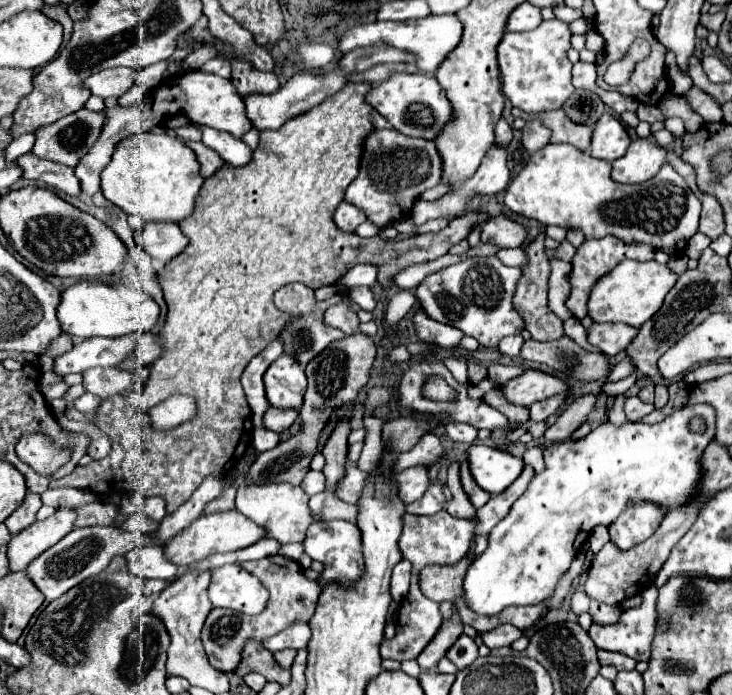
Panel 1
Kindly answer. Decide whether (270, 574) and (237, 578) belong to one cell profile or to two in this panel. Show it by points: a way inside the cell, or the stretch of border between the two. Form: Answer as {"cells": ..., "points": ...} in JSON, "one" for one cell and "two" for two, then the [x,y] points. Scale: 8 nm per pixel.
{"cells":"two","points":[[268,603],[268,599],[270,599],[270,593],[268,593],[267,587],[260,581],[260,578],[253,576],[251,572],[245,570],[240,564]]}

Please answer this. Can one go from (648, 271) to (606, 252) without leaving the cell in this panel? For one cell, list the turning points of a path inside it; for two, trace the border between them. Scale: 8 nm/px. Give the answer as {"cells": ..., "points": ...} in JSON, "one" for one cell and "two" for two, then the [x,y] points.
{"cells":"two","points":[[588,316],[587,302],[589,294],[599,278],[604,277],[619,262],[626,259],[641,262],[654,260]]}

